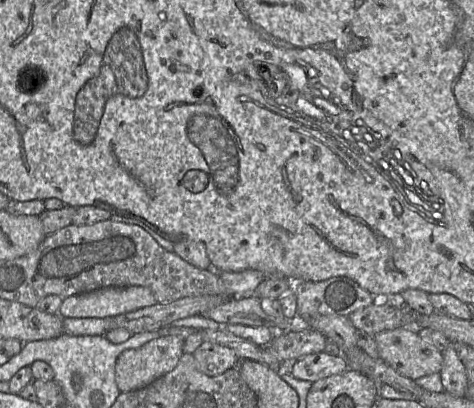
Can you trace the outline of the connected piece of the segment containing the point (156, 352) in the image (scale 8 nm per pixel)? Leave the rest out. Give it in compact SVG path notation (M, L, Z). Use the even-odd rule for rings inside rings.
M164 335L143 346L124 350L117 358L115 381L120 392L142 389L172 371L178 364L185 339Z

